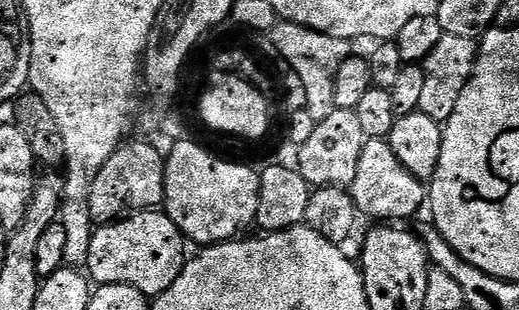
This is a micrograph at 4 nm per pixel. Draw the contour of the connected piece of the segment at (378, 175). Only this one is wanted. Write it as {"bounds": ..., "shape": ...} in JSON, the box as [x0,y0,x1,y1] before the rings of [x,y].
{"bounds":[348,138,428,220],"shape":[[[368,138],[364,152],[360,152],[360,164],[356,167],[356,180],[348,188],[354,198],[359,215],[367,214],[374,220],[402,220],[410,218],[428,202],[428,186],[412,174],[392,152],[389,141],[384,138]]]}

